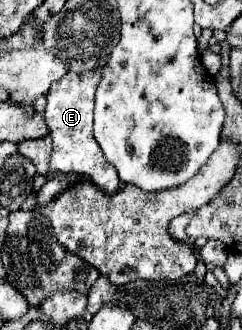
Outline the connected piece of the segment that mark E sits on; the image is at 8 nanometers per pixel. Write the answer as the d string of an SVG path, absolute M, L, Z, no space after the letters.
M94 68L82 74L68 72L62 80L54 82L46 94L48 104L44 110L46 124L50 128L50 136L54 140L52 160L50 160L50 172L76 172L88 176L96 186L100 186L104 192L112 194L120 188L120 178L116 168L104 158L98 142L92 134L92 112L94 112L94 92L98 88L98 82L102 78L102 68Z

